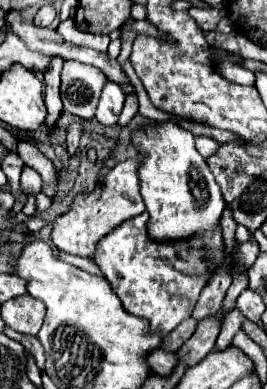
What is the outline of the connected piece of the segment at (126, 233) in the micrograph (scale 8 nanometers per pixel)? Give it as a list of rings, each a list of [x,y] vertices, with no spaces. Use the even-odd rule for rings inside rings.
[[[144,212],[108,232],[96,244],[94,262],[102,270],[110,288],[120,298],[124,310],[146,318],[152,326],[152,332],[166,336],[182,320],[190,318],[202,288],[208,284],[212,272],[220,266],[220,260],[224,260],[222,230],[216,228],[214,232],[198,234],[188,242],[152,242],[146,236],[146,222],[148,214]],[[172,280],[178,286],[174,294],[166,290],[166,284]]]

